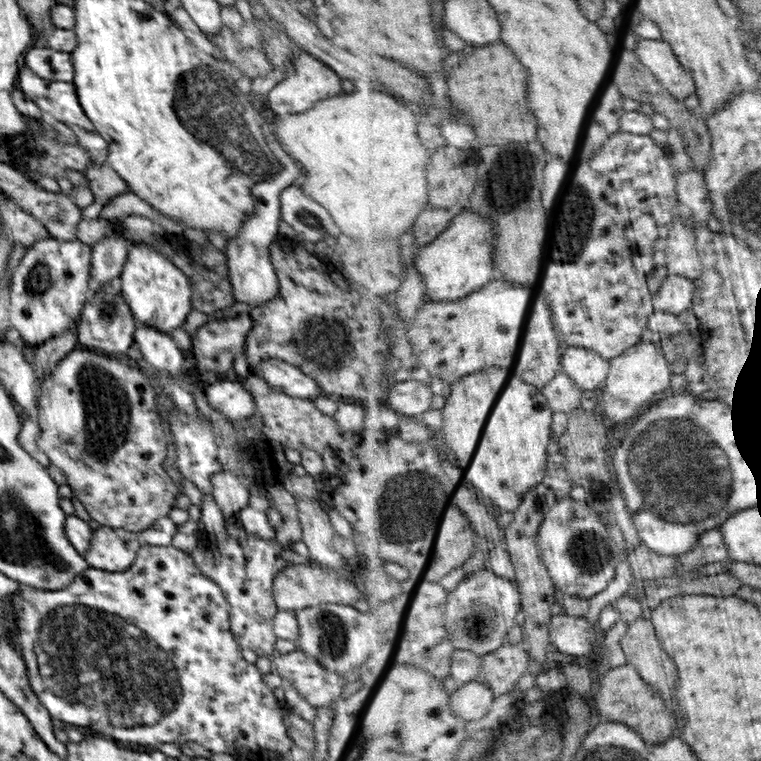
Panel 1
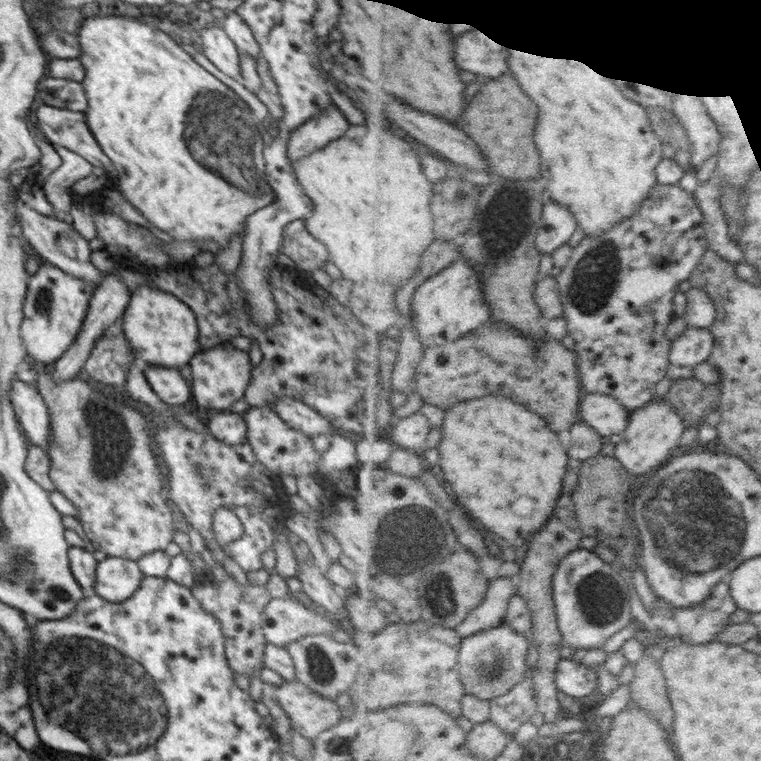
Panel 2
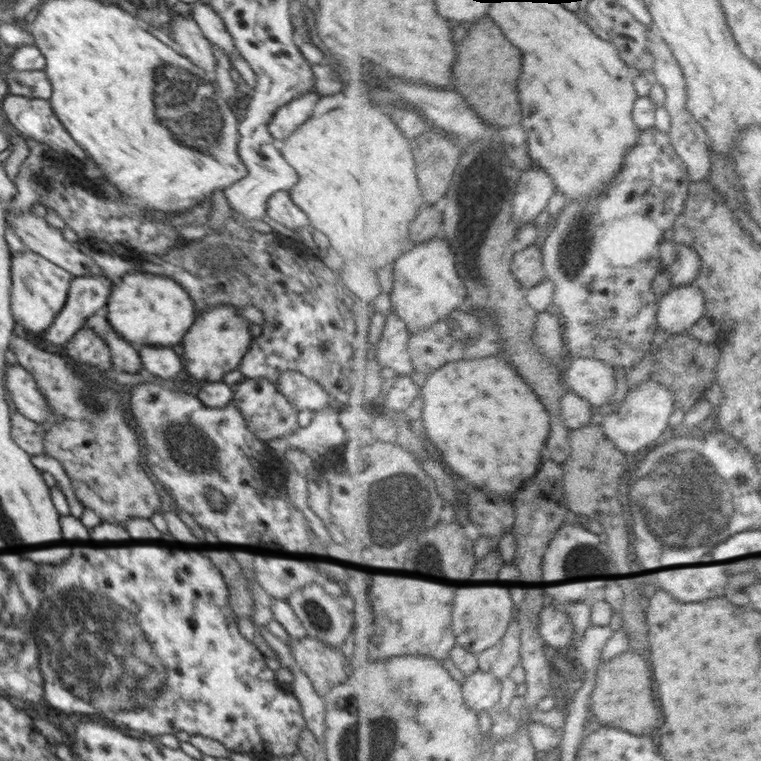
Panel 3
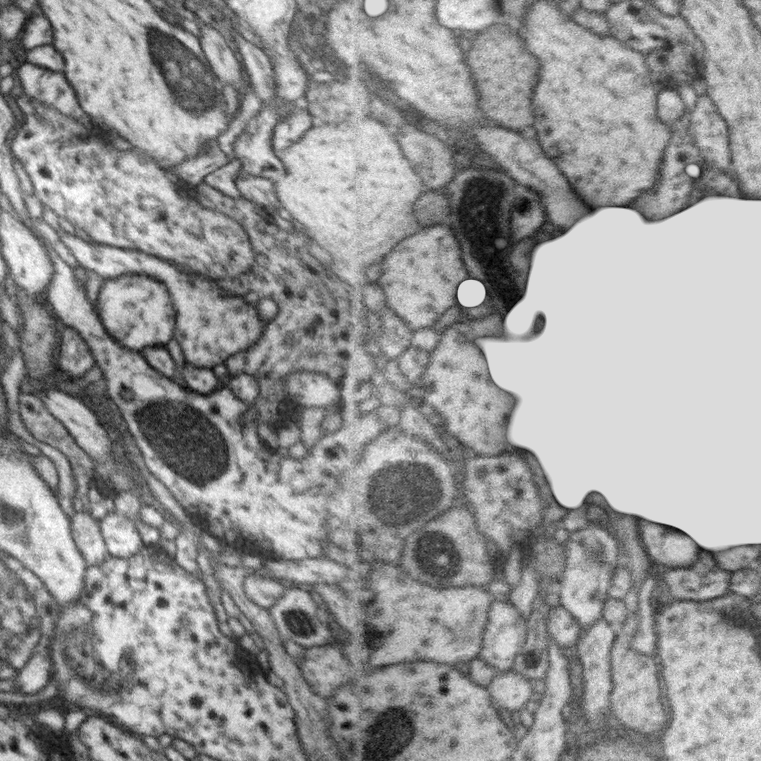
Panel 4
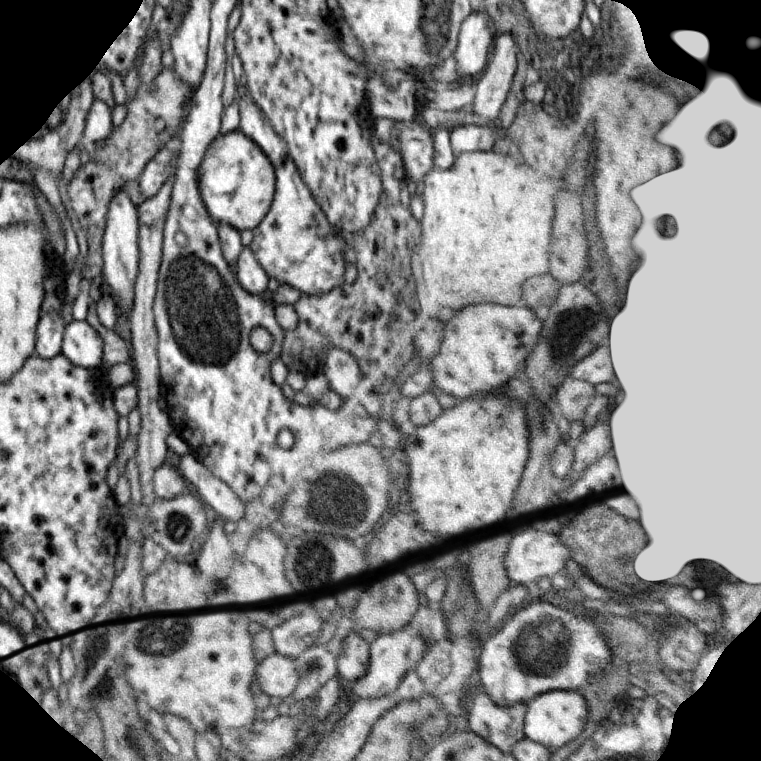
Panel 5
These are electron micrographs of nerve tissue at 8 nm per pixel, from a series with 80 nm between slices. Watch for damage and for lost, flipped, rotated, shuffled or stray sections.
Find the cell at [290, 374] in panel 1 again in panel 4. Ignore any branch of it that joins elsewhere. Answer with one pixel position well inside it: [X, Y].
[309, 390]

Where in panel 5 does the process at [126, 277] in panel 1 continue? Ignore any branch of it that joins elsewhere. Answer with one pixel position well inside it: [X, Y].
[236, 179]

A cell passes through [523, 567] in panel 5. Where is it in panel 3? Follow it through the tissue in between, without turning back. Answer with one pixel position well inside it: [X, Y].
[649, 411]

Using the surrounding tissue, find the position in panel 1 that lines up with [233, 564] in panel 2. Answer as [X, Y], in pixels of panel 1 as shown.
[238, 532]

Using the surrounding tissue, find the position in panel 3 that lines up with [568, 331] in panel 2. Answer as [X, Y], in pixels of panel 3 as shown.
[550, 299]

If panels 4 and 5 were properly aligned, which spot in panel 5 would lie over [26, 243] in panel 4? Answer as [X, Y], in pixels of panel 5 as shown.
[204, 53]

